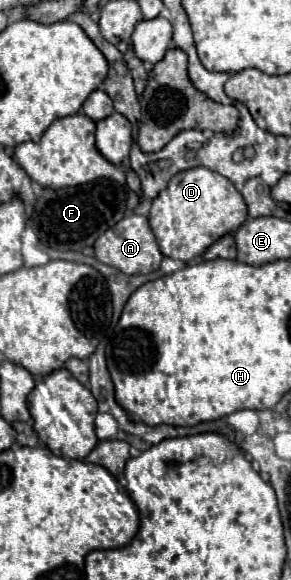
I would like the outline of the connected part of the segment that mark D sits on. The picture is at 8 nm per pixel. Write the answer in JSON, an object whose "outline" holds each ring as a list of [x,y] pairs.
{"outline":[[[194,167],[170,179],[168,187],[152,201],[148,219],[162,255],[188,263],[200,257],[220,237],[234,233],[248,219],[248,211],[244,197],[226,177],[206,167]]]}

